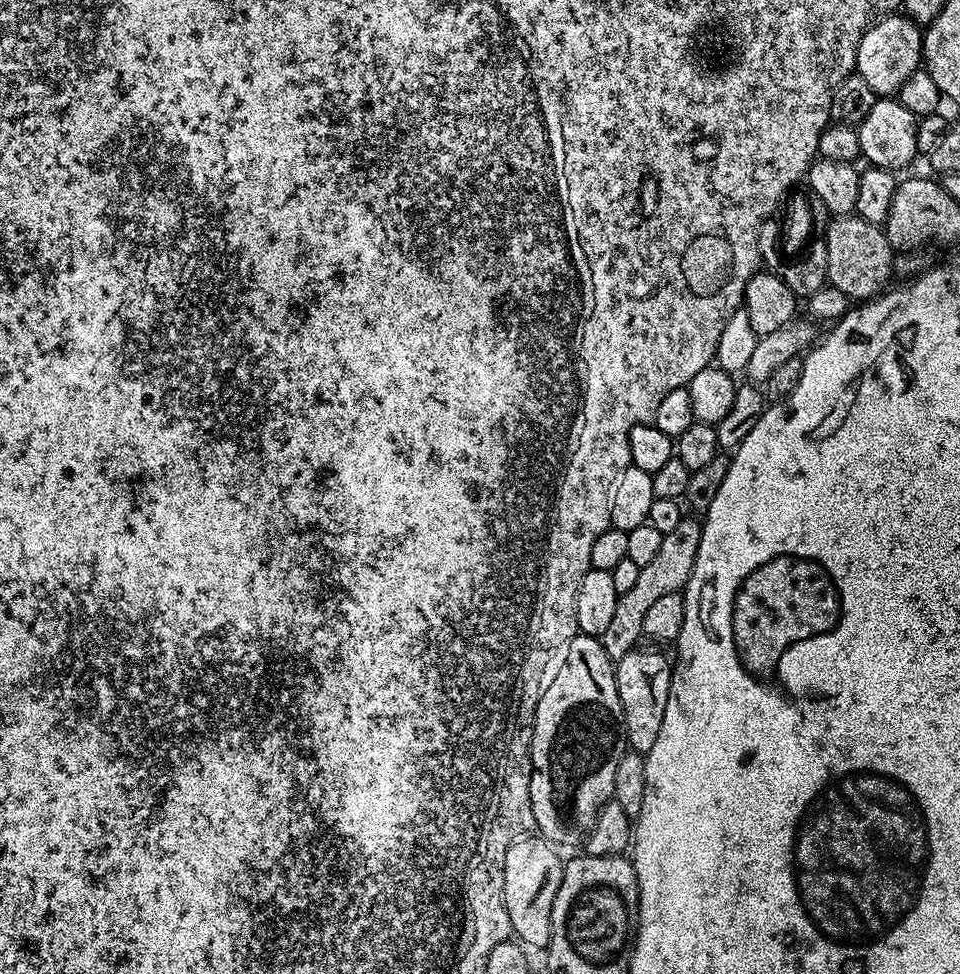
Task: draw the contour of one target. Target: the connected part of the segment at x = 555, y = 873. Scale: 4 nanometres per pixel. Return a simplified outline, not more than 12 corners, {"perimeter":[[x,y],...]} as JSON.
{"perimeter":[[543,836],[506,850],[504,901],[515,939],[550,942],[565,861]]}

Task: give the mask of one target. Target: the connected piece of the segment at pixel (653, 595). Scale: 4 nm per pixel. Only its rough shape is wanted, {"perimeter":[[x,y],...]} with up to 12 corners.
{"perimeter":[[682,518],[654,562],[616,597],[602,638],[613,662],[639,645],[657,598],[680,592],[698,558],[701,521]]}

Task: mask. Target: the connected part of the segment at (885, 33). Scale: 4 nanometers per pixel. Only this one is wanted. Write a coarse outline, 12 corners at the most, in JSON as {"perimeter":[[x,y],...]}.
{"perimeter":[[903,14],[869,24],[855,75],[892,98],[921,67],[921,25]]}

